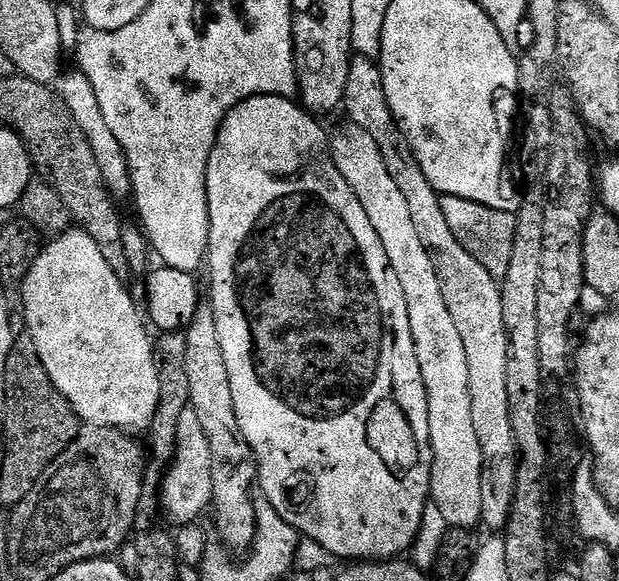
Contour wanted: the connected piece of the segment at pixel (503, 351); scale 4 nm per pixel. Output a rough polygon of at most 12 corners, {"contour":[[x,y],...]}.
{"contour":[[353,57],[342,103],[406,199],[466,347],[481,523],[507,527],[518,451],[500,282],[458,244],[382,72]]}

